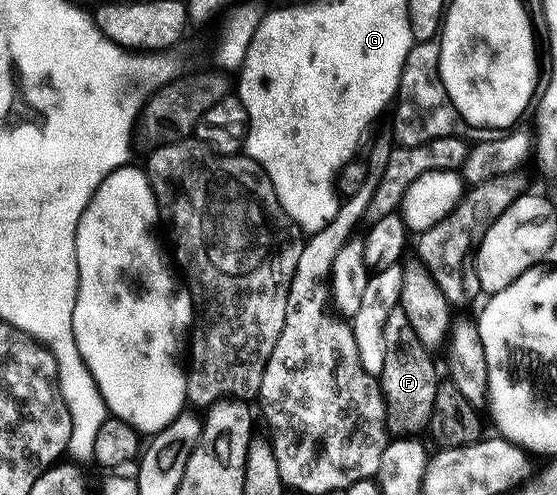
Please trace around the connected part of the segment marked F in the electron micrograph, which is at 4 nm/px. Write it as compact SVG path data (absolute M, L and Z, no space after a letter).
M395 310L386 317L386 329L384 330L386 341L386 361L382 365L382 373L378 377L380 390L384 393L384 408L388 418L388 430L396 437L416 437L420 430L427 428L432 421L432 410L434 409L434 397L438 386L436 379L436 363L432 360L433 352L424 347L422 341L414 331L406 313L402 310Z

